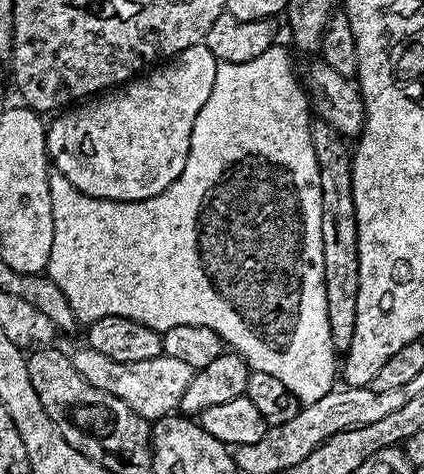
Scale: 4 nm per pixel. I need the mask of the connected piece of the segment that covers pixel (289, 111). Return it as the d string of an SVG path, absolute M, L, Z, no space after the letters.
M275 45L260 53L256 61L218 64L216 85L212 85L212 94L208 101L204 101L204 109L200 109L196 125L192 125L188 161L180 177L176 177L176 181L172 181L172 185L164 189L164 193L135 203L97 199L85 195L80 189L70 187L68 177L64 177L59 171L51 170L52 253L46 271L67 297L77 318L83 324L89 325L105 315L128 317L160 332L176 325L207 327L220 336L229 350L238 352L251 371L268 373L278 378L287 387L288 393L297 397L299 404L320 401L320 397L335 390L336 352L328 325L328 301L324 297L324 241L320 241L320 169L316 165L316 153L312 147L311 122L312 103L299 76L298 79L294 76L290 55L281 45Z

